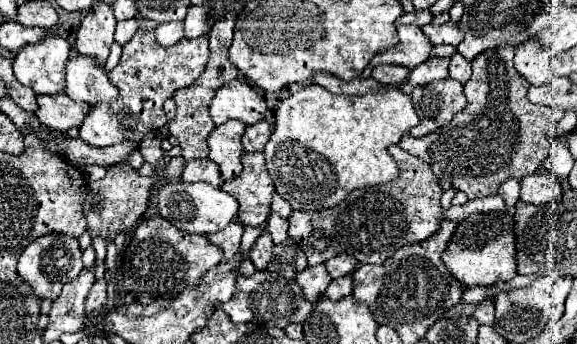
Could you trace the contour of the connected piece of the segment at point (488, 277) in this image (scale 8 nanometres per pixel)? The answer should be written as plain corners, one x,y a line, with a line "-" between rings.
473,214
463,220
453,232
441,260
449,274
465,288
491,286
499,280
507,282
517,274
515,244
513,244
513,216
501,214

